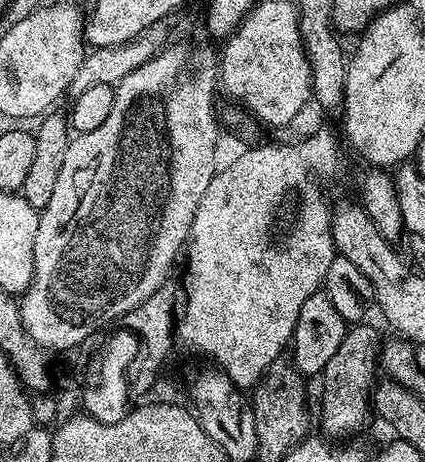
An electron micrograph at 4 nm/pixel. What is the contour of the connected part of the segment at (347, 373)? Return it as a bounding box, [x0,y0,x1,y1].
[321,324,383,440]

